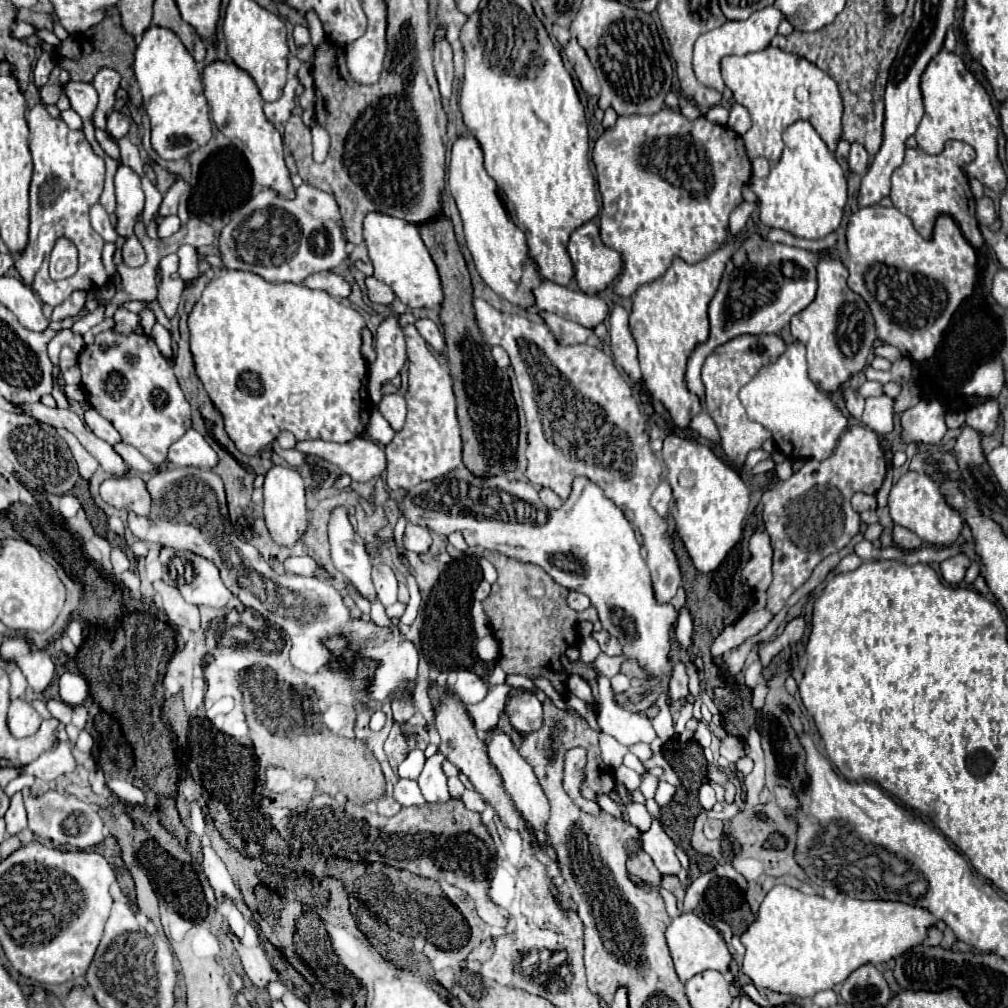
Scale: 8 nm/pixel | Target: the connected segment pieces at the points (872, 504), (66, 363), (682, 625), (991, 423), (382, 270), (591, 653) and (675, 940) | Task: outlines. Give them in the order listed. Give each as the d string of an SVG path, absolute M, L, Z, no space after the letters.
M856 493L856 495L852 497L852 507L854 507L858 513L862 513L862 511L866 511L866 509L876 509L876 507L878 507L878 503L876 503L876 495Z
M64 345L62 347L62 351L60 351L60 367L62 367L62 371L66 371L68 367L72 367L74 363L76 363L76 353L72 351L72 347L70 345Z
M686 607L680 609L678 615L678 627L676 627L676 641L680 651L688 651L692 647L692 615Z
M988 399L982 405L976 405L966 413L966 425L976 429L978 433L992 433L996 429L996 421L1000 417L998 401Z
M368 213L364 219L364 241L368 245L368 255L374 265L374 277L392 287L394 295L410 309L438 307L442 303L442 287L436 273L436 265L420 239L416 225L402 219Z
M584 637L580 641L580 661L584 663L594 663L596 657L600 655L600 647L592 637Z
M684 913L684 915L678 915L676 919L672 919L670 927L666 929L666 941L668 941L670 953L672 953L672 959L674 959L674 965L676 965L676 973L678 973L682 983L686 983L696 973L702 973L706 969L726 973L728 967L730 967L732 957L728 953L728 947L724 943L722 935L718 933L716 927L708 925L706 921L702 921L694 913Z

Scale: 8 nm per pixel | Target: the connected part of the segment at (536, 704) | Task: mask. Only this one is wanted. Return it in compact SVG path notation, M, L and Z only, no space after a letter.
M528 693L506 697L504 715L524 735L534 733L542 727L542 703Z

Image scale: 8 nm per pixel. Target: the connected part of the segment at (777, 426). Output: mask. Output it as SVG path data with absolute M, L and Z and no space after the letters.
M798 341L790 343L788 349L786 349L786 353L776 363L762 367L760 373L750 383L746 383L740 389L740 401L746 407L748 419L764 425L772 433L776 449L784 457L788 457L792 461L794 459L808 459L808 455L812 459L818 459L818 461L828 459L832 455L832 451L834 451L840 435L848 427L847 418L832 403L832 399L828 395L824 395L822 391L818 391L818 387L810 381L808 367L806 367L806 351L804 351L804 345L798 343Z

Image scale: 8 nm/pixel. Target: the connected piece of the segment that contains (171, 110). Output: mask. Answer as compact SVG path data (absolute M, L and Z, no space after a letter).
M152 25L144 33L140 45L136 47L134 75L152 125L152 149L162 159L178 161L208 143L212 137L212 125L208 117L208 101L204 97L202 77L196 69L194 57L170 29Z

